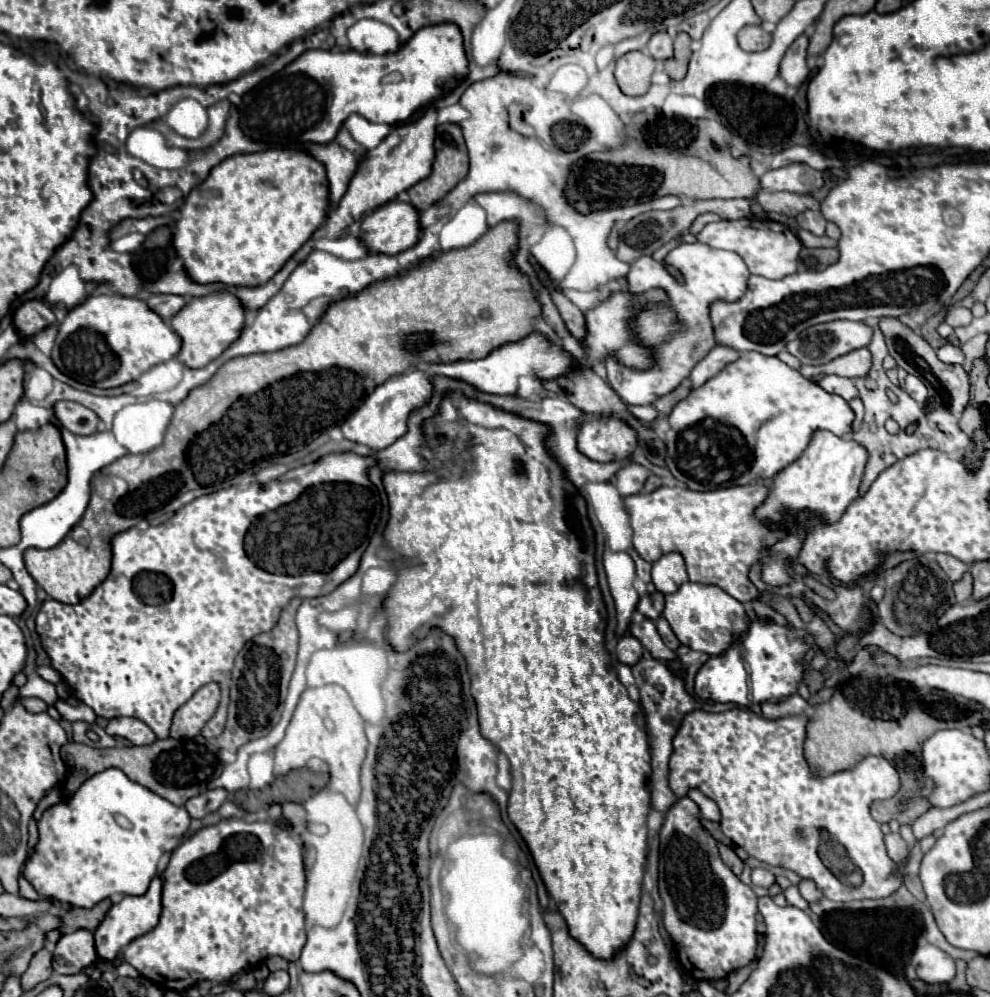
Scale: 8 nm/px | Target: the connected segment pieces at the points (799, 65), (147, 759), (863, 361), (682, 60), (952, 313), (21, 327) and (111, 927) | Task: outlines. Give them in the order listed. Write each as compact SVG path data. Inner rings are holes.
M809 35L797 37L793 41L793 45L787 49L787 53L785 53L783 61L781 61L781 71L779 73L791 87L801 85L809 75L807 47L809 47Z
M167 737L163 741L157 739L155 743L145 747L115 747L115 749L93 749L83 743L71 741L61 747L61 757L65 757L65 763L69 765L69 773L63 783L67 797L71 797L83 785L83 781L93 777L95 773L101 773L103 769L109 767L117 767L131 781L147 787L149 791L171 801L173 805L183 807L191 797L205 793L209 783L221 773L219 749L213 745L213 741L207 741L203 737L195 739Z
M861 347L861 349L855 349L853 353L841 355L819 367L803 365L799 371L803 377L809 377L809 379L819 377L819 375L829 375L829 373L835 373L841 377L861 377L869 371L869 365L871 365L871 353L869 353L869 349Z
M679 33L675 37L675 55L663 61L663 69L671 79L683 79L687 73L687 63L691 57L691 37L687 33Z
M953 305L945 317L945 323L949 323L951 327L963 327L963 325L969 325L973 319L971 311L963 305Z
M45 299L25 301L25 303L15 311L15 317L13 317L15 329L17 329L21 335L33 335L33 333L37 333L37 331L49 327L49 325L39 325L39 315L41 315L49 325L55 323L53 307L51 307Z
M157 875L151 881L149 891L145 895L141 895L141 897L125 895L119 903L111 905L111 909L105 915L103 923L95 931L95 947L97 947L97 955L101 959L111 961L113 957L117 957L117 953L123 945L127 945L129 941L145 935L147 931L151 931L157 925L159 915L161 915L161 889L163 889L163 879L161 879L161 875Z

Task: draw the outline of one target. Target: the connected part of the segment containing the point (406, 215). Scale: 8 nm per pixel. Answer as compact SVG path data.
M389 201L377 207L373 213L365 215L361 221L361 241L371 247L371 253L399 253L401 249L409 249L419 241L421 225L419 225L419 211L409 205L409 201Z

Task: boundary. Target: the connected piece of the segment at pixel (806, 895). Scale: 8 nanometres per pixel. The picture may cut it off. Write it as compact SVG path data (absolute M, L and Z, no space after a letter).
M801 881L801 883L799 883L799 891L801 891L803 899L809 901L809 903L821 899L821 891L819 891L811 881Z

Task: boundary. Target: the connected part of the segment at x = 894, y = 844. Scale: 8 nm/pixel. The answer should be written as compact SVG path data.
M889 833L885 835L885 845L887 845L887 853L893 861L903 861L907 855L907 845L903 843L899 833Z

